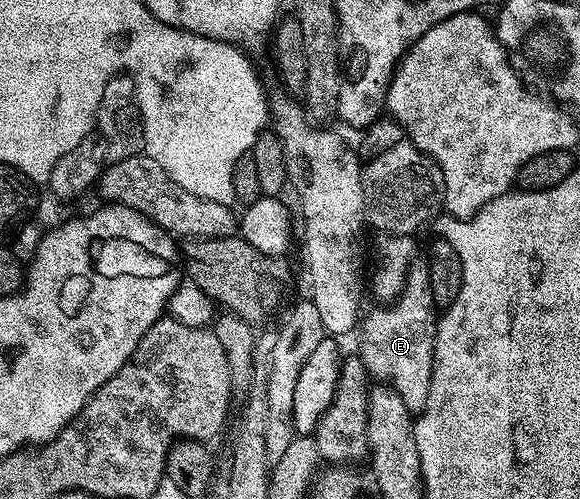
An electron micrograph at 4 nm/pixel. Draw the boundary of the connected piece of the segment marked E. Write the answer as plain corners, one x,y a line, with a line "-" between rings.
412,262
403,292
388,307
391,307
388,311
375,311
368,319
366,316
362,320
361,358
372,380
394,389
409,410
418,413
422,411
429,393
437,322
437,308
426,262

